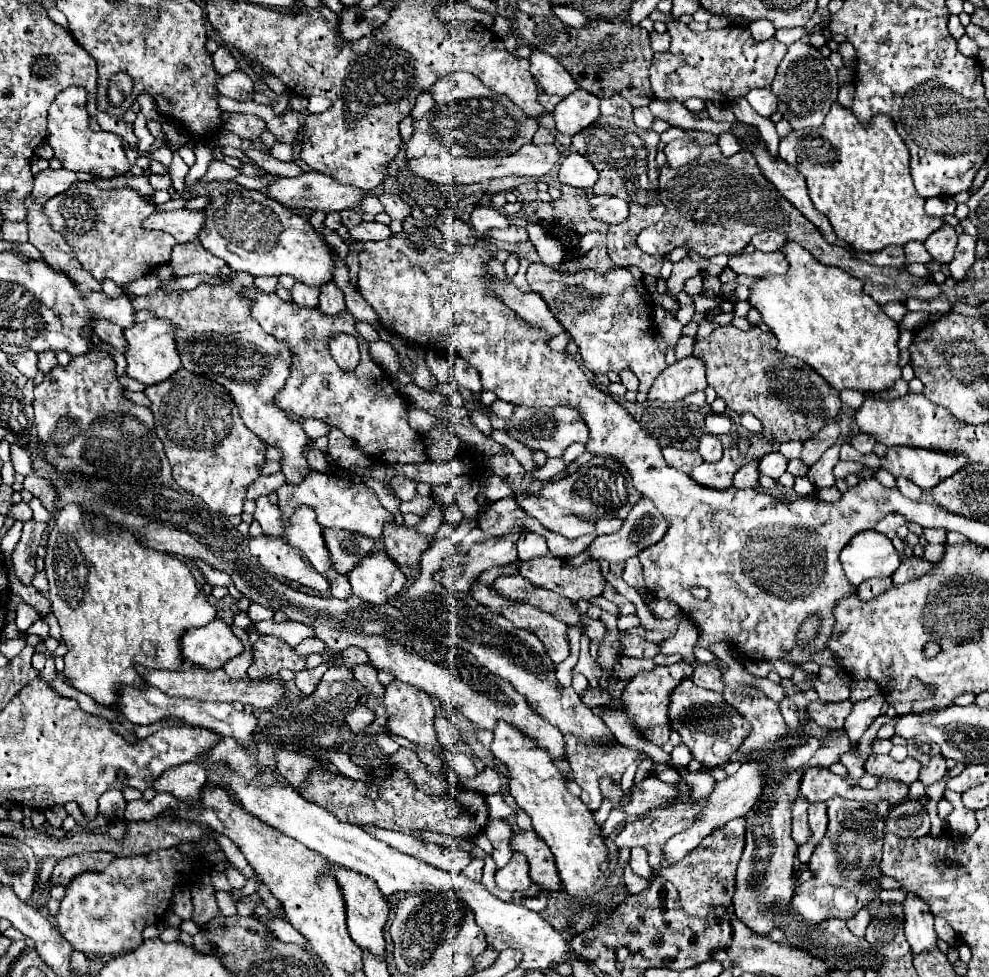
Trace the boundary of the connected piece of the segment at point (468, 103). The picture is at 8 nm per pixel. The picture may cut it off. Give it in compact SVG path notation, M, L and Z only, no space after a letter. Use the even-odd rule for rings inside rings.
M453 72L429 88L435 106L413 124L413 134L405 144L407 158L431 154L445 156L511 156L523 144L533 140L539 124L525 116L507 96L491 92L483 82L469 72Z

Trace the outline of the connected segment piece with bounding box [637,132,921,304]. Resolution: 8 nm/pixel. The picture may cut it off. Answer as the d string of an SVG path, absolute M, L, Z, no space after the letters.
M693 132L697 144L703 148L699 160L681 166L669 168L663 166L659 174L659 194L667 206L665 216L655 224L645 228L637 244L643 252L653 256L665 256L673 248L693 250L705 258L717 254L737 254L751 244L751 236L761 230L779 230L787 234L787 242L797 242L809 250L821 264L843 268L847 274L865 274L861 278L865 292L875 298L875 302L905 302L911 286L919 284L919 276L909 274L905 268L879 268L871 266L841 246L831 246L819 230L797 210L791 202L779 196L777 188L761 174L755 156L747 150L737 152L727 158L717 146L717 138L705 132Z

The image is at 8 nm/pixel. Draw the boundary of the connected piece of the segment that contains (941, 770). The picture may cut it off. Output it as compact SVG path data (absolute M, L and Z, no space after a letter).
M937 754L937 756L933 756L933 758L929 760L929 764L925 764L925 766L921 768L921 778L919 778L919 780L921 780L925 786L935 784L937 780L941 780L941 778L945 776L945 770L947 770L945 758L943 758L941 754Z

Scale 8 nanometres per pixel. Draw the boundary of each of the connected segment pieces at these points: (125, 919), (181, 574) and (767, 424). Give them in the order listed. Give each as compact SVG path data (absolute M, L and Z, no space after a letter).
M177 848L163 849L149 854L121 856L115 858L103 872L85 872L77 876L67 886L67 894L61 902L61 912L57 914L57 930L61 936L75 948L85 954L97 956L119 956L131 952L143 942L143 928L149 924L157 924L157 920L169 910L173 890L184 875L194 875L186 871L195 870L197 860L191 860Z
M67 504L55 518L47 540L45 572L49 580L49 600L53 614L61 626L61 638L69 648L65 654L63 674L73 688L91 696L101 706L115 706L123 686L143 688L145 680L135 670L135 664L145 668L181 670L181 636L187 628L205 626L215 618L215 608L207 602L197 586L189 566L171 554L143 548L131 532L103 528L107 520L89 516L97 524L97 532L87 532L83 524L83 508Z
M721 326L713 330L707 338L695 342L693 356L707 362L707 382L715 388L717 396L725 400L725 404L735 410L737 414L751 412L763 424L765 436L775 442L789 442L795 440L795 432L819 432L821 422L833 420L841 410L839 390L835 390L823 376L819 376L809 364L799 358L781 354L777 350L775 336L771 332L763 332L761 328L753 326L751 330L737 330L735 326Z

